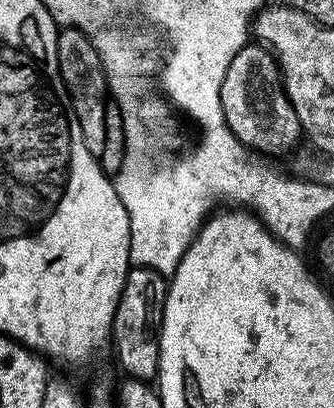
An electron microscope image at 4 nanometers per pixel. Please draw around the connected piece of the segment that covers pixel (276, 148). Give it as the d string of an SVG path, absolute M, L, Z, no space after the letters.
M249 42L242 50L238 50L238 54L234 54L234 62L230 62L230 70L226 70L226 78L222 78L222 94L219 103L224 111L224 122L247 148L260 154L284 152L302 140L298 114L294 112L294 106L287 96L277 87L281 80L282 73L277 57L260 42Z

